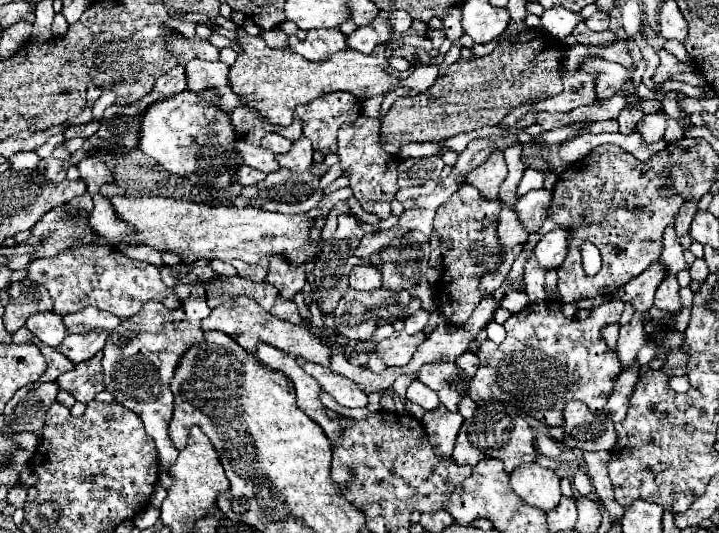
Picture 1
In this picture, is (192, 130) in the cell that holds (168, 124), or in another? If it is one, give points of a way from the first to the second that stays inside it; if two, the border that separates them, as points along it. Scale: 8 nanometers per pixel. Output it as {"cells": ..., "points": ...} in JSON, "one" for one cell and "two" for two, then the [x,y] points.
{"cells":"one","points":[[180,125]]}

